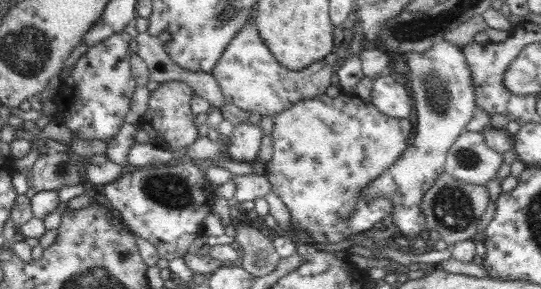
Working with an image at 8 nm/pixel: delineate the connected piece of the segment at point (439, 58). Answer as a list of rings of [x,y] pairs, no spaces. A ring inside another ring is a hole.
[[[442,39],[433,44],[427,52],[405,53],[405,72],[404,85],[415,102],[415,113],[417,113],[417,128],[410,140],[409,147],[403,155],[388,170],[385,170],[372,184],[362,193],[362,198],[372,200],[376,196],[386,197],[393,204],[393,223],[397,226],[397,235],[407,237],[410,241],[417,238],[423,230],[426,230],[425,215],[421,210],[421,201],[427,190],[440,179],[441,174],[445,173],[446,157],[450,147],[457,141],[461,131],[466,129],[467,124],[472,118],[479,117],[475,104],[475,84],[471,80],[471,70],[469,64],[465,62],[463,47],[451,44]]]

